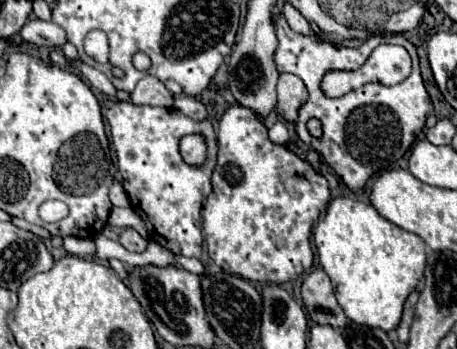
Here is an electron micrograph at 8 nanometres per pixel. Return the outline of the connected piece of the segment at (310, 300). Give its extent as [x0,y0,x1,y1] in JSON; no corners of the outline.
[302,267,348,329]

